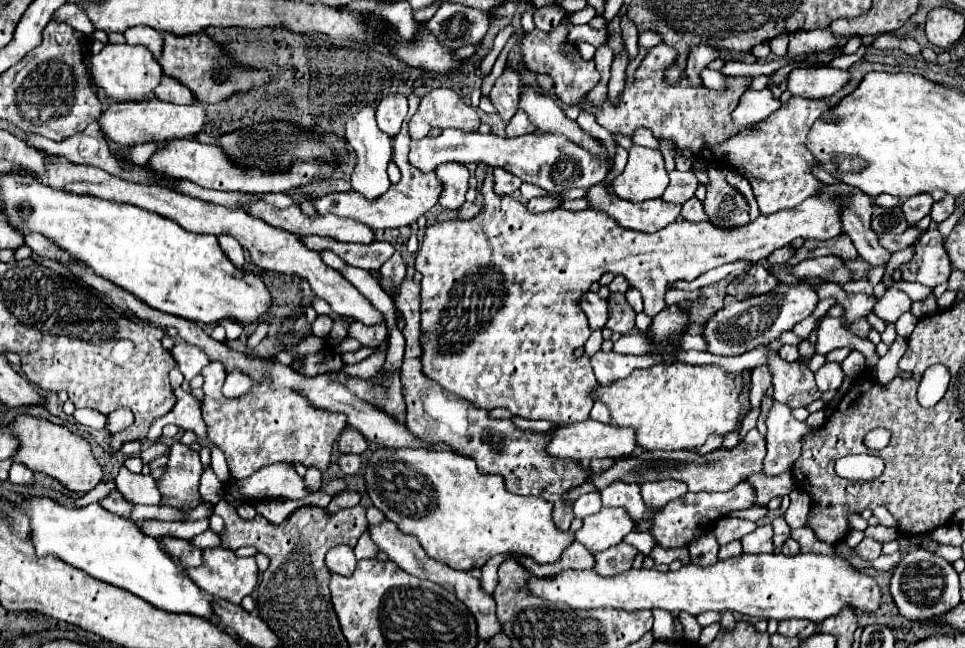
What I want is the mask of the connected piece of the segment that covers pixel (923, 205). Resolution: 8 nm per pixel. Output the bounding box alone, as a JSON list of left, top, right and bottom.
[902,194,932,224]

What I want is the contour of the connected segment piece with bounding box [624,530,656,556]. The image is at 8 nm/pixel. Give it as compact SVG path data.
M632 530L632 532L624 538L624 542L626 542L626 544L636 546L644 556L646 556L646 554L650 554L652 546L656 544L656 540L654 540L648 532L638 532L638 530Z

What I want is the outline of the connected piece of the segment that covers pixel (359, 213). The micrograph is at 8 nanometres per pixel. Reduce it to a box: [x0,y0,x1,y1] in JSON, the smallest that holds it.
[308,92,440,230]

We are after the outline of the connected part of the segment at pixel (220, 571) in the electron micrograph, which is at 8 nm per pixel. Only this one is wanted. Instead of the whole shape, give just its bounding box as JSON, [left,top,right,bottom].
[184,548,258,604]

